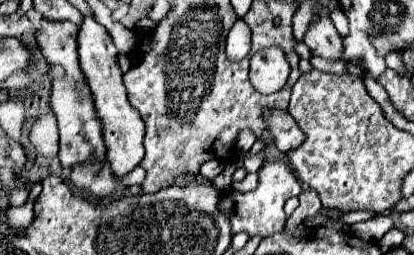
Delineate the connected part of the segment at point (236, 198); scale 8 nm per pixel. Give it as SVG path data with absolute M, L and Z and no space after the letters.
M270 161L270 163L264 163L264 175L258 173L258 187L254 191L248 191L248 193L236 193L232 189L224 191L220 209L230 215L232 233L248 231L250 237L254 237L254 235L268 237L268 235L274 235L284 229L284 225L286 225L284 203L292 195L300 195L300 193L302 193L300 181L294 177L294 171L290 169L290 165L284 161Z

